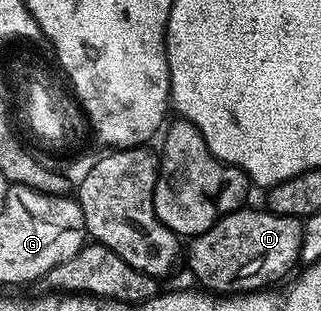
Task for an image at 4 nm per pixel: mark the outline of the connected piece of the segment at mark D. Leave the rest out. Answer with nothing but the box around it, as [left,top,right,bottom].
[185,208,303,294]

